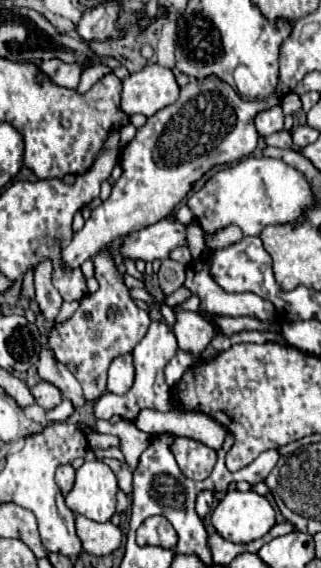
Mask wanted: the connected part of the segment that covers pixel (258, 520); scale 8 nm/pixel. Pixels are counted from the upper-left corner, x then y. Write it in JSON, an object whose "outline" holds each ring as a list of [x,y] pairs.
{"outline":[[[229,490],[211,514],[215,530],[229,542],[247,544],[275,526],[275,510],[257,492]]]}

